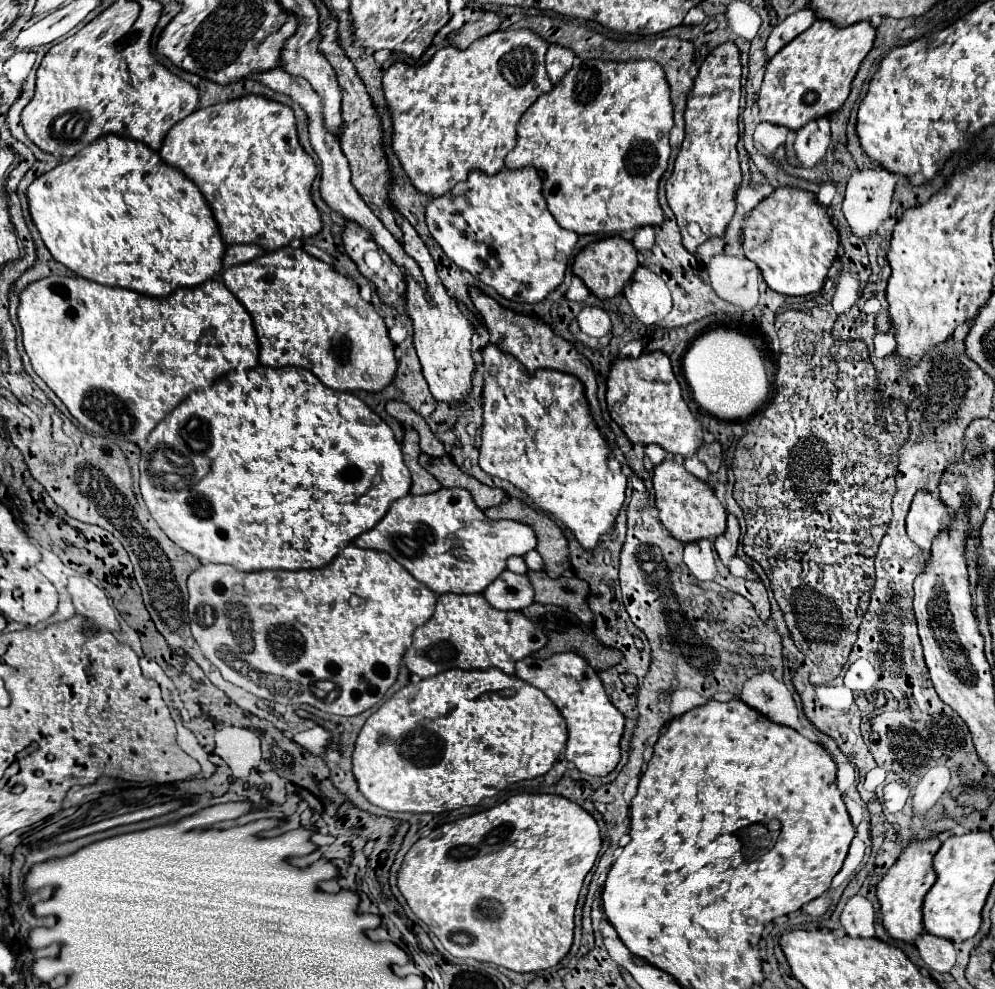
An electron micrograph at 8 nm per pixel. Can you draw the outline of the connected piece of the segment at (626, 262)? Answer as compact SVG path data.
M611 236L611 238L593 242L587 248L583 248L575 256L573 272L585 282L585 286L597 298L613 298L631 280L637 266L639 266L639 258L637 258L637 250L633 248L633 244L629 240L625 240L625 238L621 238L621 236Z

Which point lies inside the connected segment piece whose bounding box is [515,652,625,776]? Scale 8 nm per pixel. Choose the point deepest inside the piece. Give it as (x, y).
(594, 726)

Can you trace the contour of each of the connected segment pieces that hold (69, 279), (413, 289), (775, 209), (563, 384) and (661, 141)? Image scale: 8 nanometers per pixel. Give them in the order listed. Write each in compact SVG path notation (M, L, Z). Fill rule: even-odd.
M47 276L47 278L41 278L37 282L31 282L25 290L21 290L17 318L19 318L21 332L23 332L23 346L25 346L27 356L31 358L33 370L59 396L59 400L67 406L69 414L89 432L95 432L95 434L107 436L107 438L135 442L139 446L145 444L149 432L191 392L207 386L209 382L225 376L231 370L239 370L239 372L251 370L259 364L259 360L257 360L259 358L259 342L257 342L255 330L253 330L251 316L241 306L241 302L219 280L207 280L207 282L193 286L193 288L177 288L169 296L163 296L163 298L151 298L151 296L145 296L145 294L139 294L133 290L103 286L103 284L97 284L97 282L81 278L81 276Z
M395 210L395 216L397 216L395 218L397 226L403 230L401 246L421 266L425 282L427 282L427 292L433 298L433 306L427 306L425 294L419 288L419 284L413 278L407 278L407 294L405 294L407 314L413 320L413 328L415 328L413 342L415 342L415 350L417 350L417 356L419 356L419 362L421 362L421 368L423 368L423 376L425 376L425 380L429 384L429 390L435 396L435 400L445 402L445 404L453 404L453 406L463 404L471 398L471 392L473 392L473 384L471 384L473 370L475 370L475 360L473 360L473 354L471 354L473 326L463 316L457 302L447 294L443 282L437 276L435 262L429 256L429 250L423 244L423 240L419 238L419 234L415 232L415 228L397 210Z
M799 188L773 190L751 210L749 222L743 228L745 256L759 266L771 290L787 296L819 292L831 262L837 258L837 248L839 234L827 214L827 208L817 204L813 192Z
M489 344L483 348L481 352L483 356L483 428L481 428L481 454L479 454L479 466L491 474L491 476L497 476L497 478L503 478L503 480L509 480L513 482L519 490L523 490L543 512L555 516L565 528L569 528L573 532L573 536L577 538L579 546L585 550L585 552L593 552L593 548L597 548L597 544L601 542L601 536L611 532L615 528L615 518L625 502L625 486L627 486L627 478L621 474L621 464L617 462L615 456L611 456L609 452L609 446L605 442L605 438L601 436L595 420L591 418L589 414L589 406L587 406L587 400L585 400L585 394L583 394L583 386L581 382L577 382L577 378L569 376L569 374L563 374L563 372L557 372L557 370L537 370L535 374L529 374L525 372L523 364L517 362L513 356L509 356L507 352L499 350L497 346ZM497 368L497 372L493 374L491 370Z
M575 60L573 68L563 76L559 84L551 88L551 92L537 98L537 102L523 114L517 124L517 146L507 154L505 166L509 170L517 170L523 166L535 166L543 172L543 196L547 200L549 212L553 218L567 230L583 234L619 234L625 230L633 230L639 226L657 226L663 220L663 210L657 202L657 186L667 170L667 160L671 154L669 146L669 130L673 128L673 104L669 96L669 84L663 76L663 68L653 60L629 60L629 62L605 62L605 60Z

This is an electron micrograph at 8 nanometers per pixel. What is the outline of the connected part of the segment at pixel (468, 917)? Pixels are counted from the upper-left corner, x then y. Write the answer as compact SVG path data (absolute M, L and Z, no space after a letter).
M515 794L509 800L505 800L503 804L497 804L495 808L477 812L477 814L461 818L457 822L447 822L447 824L435 828L429 836L417 840L411 846L411 850L405 854L405 860L399 868L397 886L399 886L401 894L405 896L413 914L431 928L431 932L441 940L443 948L449 954L453 954L457 958L473 958L479 962L491 962L491 964L509 968L513 972L537 972L537 970L553 968L557 962L561 962L567 956L567 952L573 944L573 912L575 912L577 896L579 896L585 876L589 874L589 870L595 864L599 850L601 850L599 826L595 822L595 818L589 812L585 812L579 804L573 804L571 800L557 796L557 794Z

